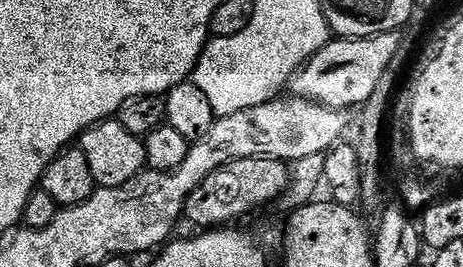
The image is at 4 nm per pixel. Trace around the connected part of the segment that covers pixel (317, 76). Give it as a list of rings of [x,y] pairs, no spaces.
[[[400,31],[384,32],[378,36],[367,38],[330,39],[328,44],[319,50],[309,63],[293,77],[291,92],[302,100],[313,100],[328,108],[338,110],[360,109],[375,94],[375,86],[379,86],[379,78],[383,78],[383,70],[391,66],[391,58],[399,54],[399,46],[403,42]]]

